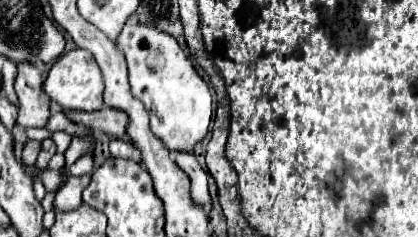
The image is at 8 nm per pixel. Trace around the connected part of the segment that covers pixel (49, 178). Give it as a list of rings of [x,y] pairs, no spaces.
[[[24,167],[24,171],[28,171],[30,175],[34,177],[40,177],[44,187],[48,191],[58,191],[62,187],[62,177],[60,177],[60,171],[50,171],[50,169],[44,169],[44,171],[36,171],[36,167]]]

